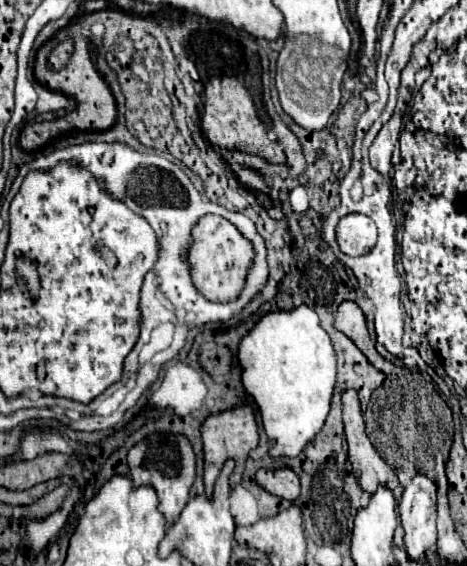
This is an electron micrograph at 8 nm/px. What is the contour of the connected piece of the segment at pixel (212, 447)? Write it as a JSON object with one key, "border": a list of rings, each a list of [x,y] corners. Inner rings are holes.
{"border":[[[239,406],[227,412],[221,412],[217,416],[209,416],[201,428],[201,436],[203,436],[203,452],[205,452],[205,496],[211,498],[213,492],[213,484],[223,468],[223,464],[233,458],[235,460],[235,469],[231,474],[231,488],[235,488],[241,482],[243,476],[243,468],[245,468],[245,460],[247,454],[257,446],[259,440],[259,432],[257,432],[257,424],[255,424],[255,416],[251,406]]]}

